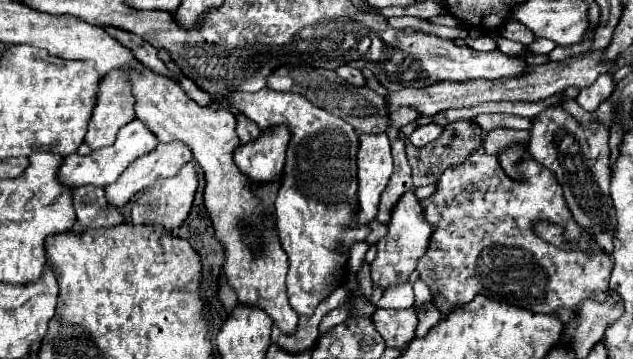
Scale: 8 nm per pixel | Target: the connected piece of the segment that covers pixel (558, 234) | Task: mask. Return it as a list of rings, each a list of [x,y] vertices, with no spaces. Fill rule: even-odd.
[[[538,224],[536,226],[536,234],[540,234],[540,238],[548,240],[554,246],[560,246],[564,242],[562,228],[560,226],[554,226],[554,224]]]

